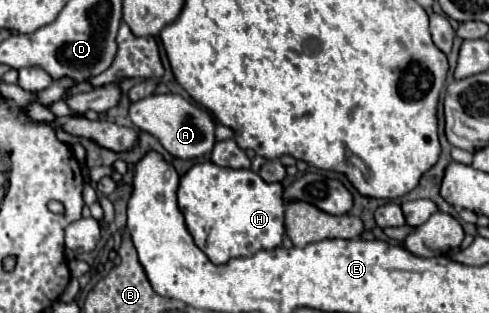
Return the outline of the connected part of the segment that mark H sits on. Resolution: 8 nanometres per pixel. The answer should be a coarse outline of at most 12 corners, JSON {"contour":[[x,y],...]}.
{"contour":[[204,161],[178,207],[212,263],[282,245],[280,183]]}

